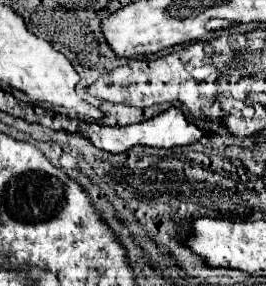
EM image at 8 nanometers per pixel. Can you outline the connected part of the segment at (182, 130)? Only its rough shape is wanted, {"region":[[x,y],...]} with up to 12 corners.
{"region":[[179,108],[131,126],[79,122],[93,146],[173,148],[205,134]]}

